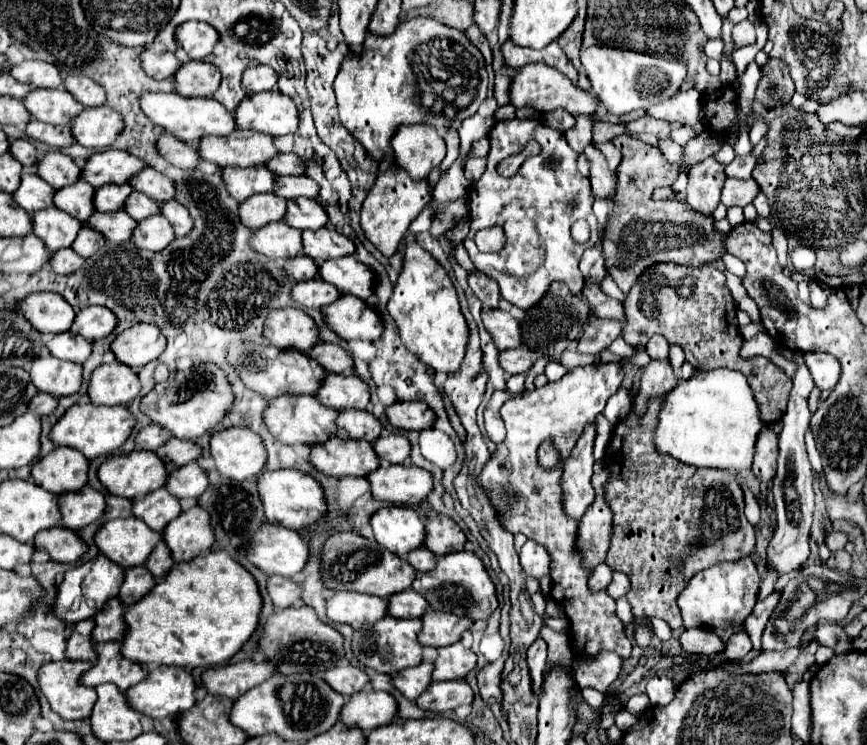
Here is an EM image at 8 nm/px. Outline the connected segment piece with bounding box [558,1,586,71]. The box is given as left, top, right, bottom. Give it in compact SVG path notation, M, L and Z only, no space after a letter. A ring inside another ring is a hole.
M582 1L574 23L570 23L570 27L558 37L558 43L562 47L562 51L566 51L568 59L574 63L574 67L580 71L580 45L582 45L582 31L584 31L584 21L586 21L586 1Z

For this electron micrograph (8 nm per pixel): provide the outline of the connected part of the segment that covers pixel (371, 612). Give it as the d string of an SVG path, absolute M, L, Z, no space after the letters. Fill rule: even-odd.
M336 591L326 601L326 615L334 623L362 625L362 623L378 621L382 615L386 615L386 607L388 607L388 599L382 597Z

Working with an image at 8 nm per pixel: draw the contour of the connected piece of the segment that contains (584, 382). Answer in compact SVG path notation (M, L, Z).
M620 363L576 367L556 383L546 383L544 387L534 389L532 393L518 395L506 401L500 409L508 431L506 439L490 455L476 481L486 491L486 497L490 499L490 505L498 513L498 519L506 527L506 531L514 535L522 533L548 551L552 577L550 595L558 603L562 603L564 613L570 621L574 653L596 655L602 649L612 649L618 651L624 659L628 659L632 651L632 641L626 637L624 625L616 617L614 599L608 595L608 591L594 593L586 587L586 579L590 573L580 565L582 557L576 549L574 531L578 531L578 521L566 519L566 513L562 513L562 469L546 471L538 465L536 459L536 449L544 441L544 437L554 437L554 445L564 461L580 439L586 425L592 423L592 419L604 411L606 401L618 391L622 377L624 371Z

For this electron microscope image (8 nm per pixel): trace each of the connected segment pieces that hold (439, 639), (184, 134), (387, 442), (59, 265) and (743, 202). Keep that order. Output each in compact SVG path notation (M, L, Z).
M426 611L422 615L422 629L418 641L428 647L446 647L460 641L462 633L470 627L468 619L458 619L458 615Z
M146 93L140 97L140 109L142 113L158 127L172 133L176 139L194 145L200 137L206 135L230 135L230 131L236 129L232 113L228 113L222 105L216 103L216 99L190 99L182 97L178 93Z
M392 433L386 437L378 437L374 443L374 451L382 463L404 463L410 455L410 443L406 437Z
M58 249L48 263L58 275L70 275L82 267L84 259L80 255L74 255L72 249Z
M726 179L724 187L722 187L722 203L726 207L746 207L748 203L754 201L754 197L758 195L758 183L754 179Z

